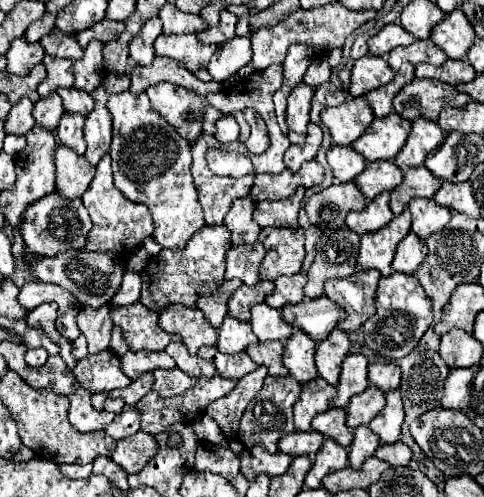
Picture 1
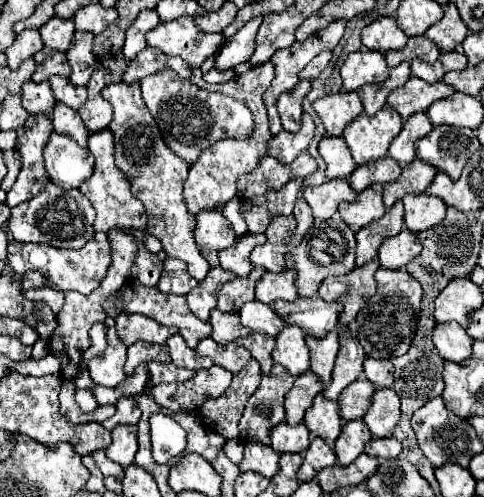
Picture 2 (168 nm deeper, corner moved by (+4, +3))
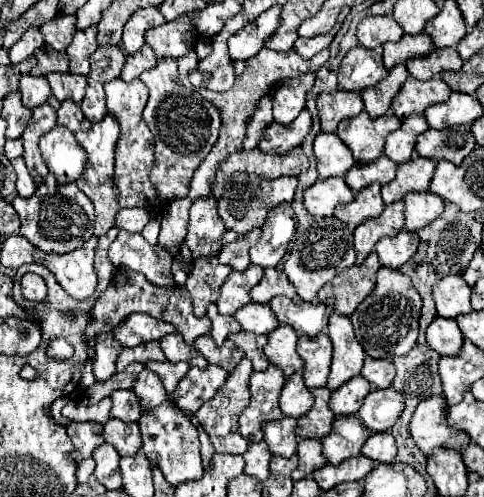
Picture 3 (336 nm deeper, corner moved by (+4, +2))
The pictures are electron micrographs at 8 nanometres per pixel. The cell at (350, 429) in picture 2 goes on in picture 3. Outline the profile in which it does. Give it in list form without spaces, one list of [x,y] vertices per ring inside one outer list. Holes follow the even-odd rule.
[[[339,416],[333,422],[333,430],[323,438],[323,454],[329,464],[341,464],[347,458],[359,456],[363,442],[369,438],[369,430],[355,416]]]

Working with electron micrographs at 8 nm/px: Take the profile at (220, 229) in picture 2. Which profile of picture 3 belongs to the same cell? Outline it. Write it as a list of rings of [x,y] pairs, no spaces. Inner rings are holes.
[[[213,196],[199,198],[189,210],[189,250],[195,258],[215,256],[221,250],[221,236],[225,234],[225,224],[217,214],[217,204]]]

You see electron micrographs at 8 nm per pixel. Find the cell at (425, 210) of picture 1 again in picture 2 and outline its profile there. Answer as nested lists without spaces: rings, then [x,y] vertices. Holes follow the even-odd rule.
[[[407,195],[403,197],[405,205],[405,225],[409,231],[419,233],[435,227],[445,217],[445,205],[441,197],[433,195]]]

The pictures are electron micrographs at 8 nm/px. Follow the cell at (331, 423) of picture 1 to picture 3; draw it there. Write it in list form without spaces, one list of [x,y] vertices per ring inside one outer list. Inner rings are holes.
[[[327,386],[325,388],[313,388],[311,394],[315,396],[315,404],[307,416],[301,416],[297,420],[295,432],[301,438],[321,440],[327,436],[327,432],[331,432],[331,422],[335,420],[335,414],[331,414],[331,408],[329,408],[331,390]]]

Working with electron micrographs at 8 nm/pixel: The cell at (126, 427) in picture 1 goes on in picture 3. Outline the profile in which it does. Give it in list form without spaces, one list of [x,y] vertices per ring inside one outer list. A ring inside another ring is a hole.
[[[115,390],[111,394],[111,400],[113,400],[111,418],[119,418],[123,422],[137,422],[141,418],[139,400],[133,394],[133,390]]]

